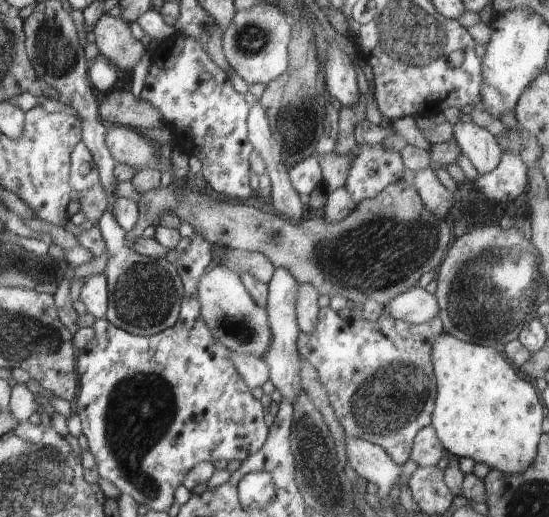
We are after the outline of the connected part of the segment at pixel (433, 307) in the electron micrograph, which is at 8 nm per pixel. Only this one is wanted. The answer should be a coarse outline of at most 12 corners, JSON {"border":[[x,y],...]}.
{"border":[[419,287],[386,311],[410,324],[441,317],[436,295]]}

